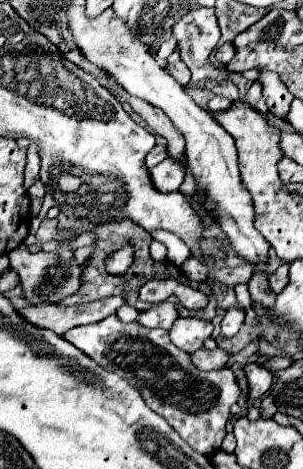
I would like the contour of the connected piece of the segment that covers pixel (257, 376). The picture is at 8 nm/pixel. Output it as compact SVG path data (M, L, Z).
M247 365L245 373L249 379L249 399L257 399L265 395L273 385L273 375L261 365Z

